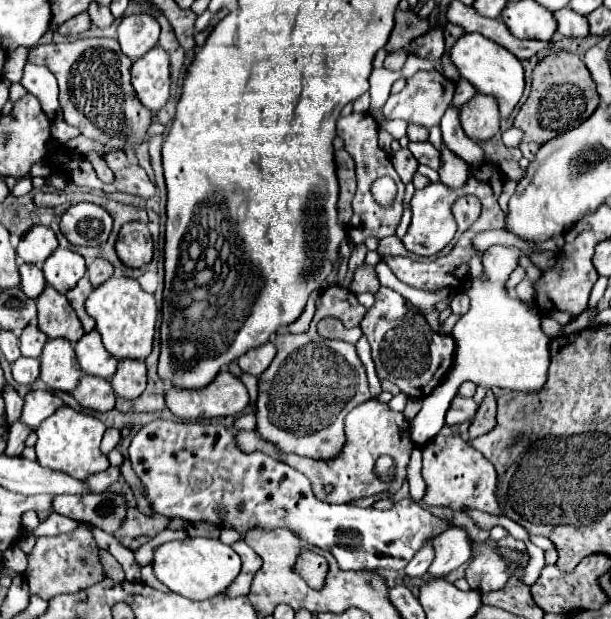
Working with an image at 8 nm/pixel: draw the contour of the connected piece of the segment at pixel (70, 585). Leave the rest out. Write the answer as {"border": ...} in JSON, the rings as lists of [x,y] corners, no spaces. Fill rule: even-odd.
{"border":[[[79,522],[73,532],[51,536],[51,538],[43,536],[37,540],[37,544],[29,556],[29,568],[25,572],[31,594],[37,594],[43,600],[49,600],[57,594],[87,590],[105,578],[105,570],[99,564],[99,548],[95,544],[93,530],[95,530],[93,524]],[[79,558],[85,558],[87,564],[83,566],[79,562]]]}

